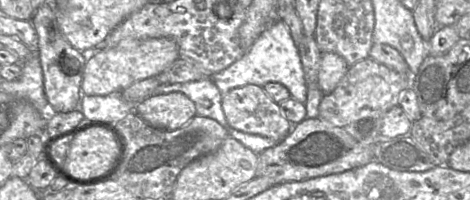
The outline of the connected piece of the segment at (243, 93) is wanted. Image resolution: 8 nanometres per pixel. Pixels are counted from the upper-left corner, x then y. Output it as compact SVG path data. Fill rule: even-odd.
M254 84L234 88L224 94L222 108L232 128L244 133L271 138L276 142L283 140L294 125L281 113L279 103L275 102L262 86Z

